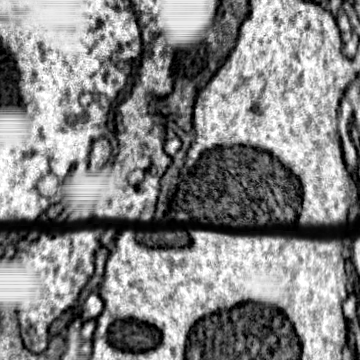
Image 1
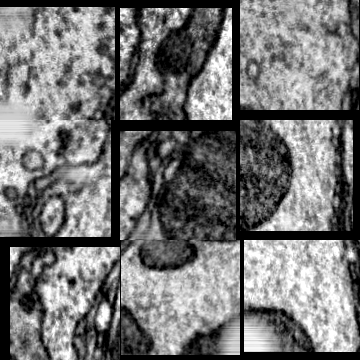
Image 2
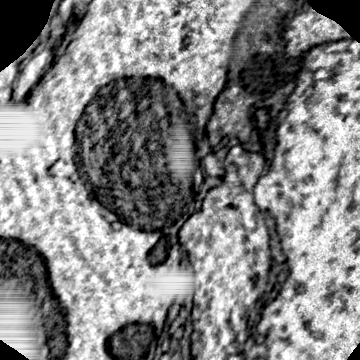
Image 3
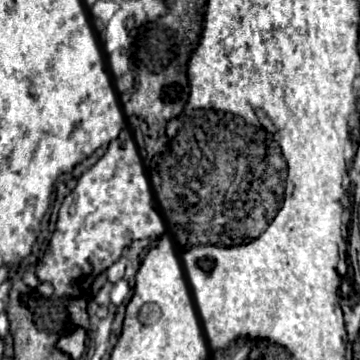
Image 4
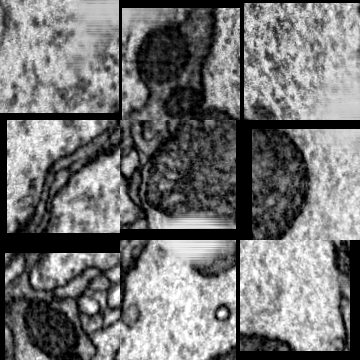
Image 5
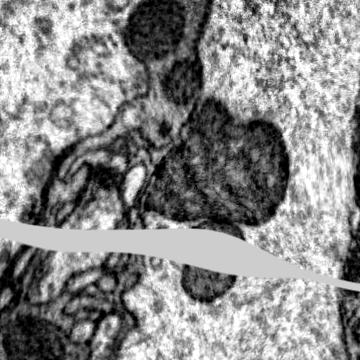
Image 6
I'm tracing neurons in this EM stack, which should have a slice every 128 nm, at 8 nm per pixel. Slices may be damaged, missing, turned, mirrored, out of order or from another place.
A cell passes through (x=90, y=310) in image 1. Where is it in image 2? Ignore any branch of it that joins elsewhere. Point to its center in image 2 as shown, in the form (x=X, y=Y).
(x=104, y=313)

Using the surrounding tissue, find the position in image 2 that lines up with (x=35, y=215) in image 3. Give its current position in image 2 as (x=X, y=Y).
(x=281, y=284)

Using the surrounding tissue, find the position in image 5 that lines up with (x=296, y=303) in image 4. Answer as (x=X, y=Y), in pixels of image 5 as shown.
(x=299, y=292)

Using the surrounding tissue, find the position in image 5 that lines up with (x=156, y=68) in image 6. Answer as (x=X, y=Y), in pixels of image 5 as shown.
(x=152, y=92)

